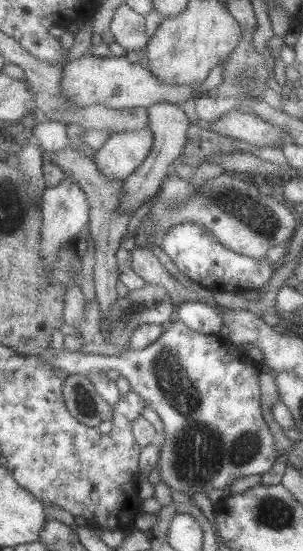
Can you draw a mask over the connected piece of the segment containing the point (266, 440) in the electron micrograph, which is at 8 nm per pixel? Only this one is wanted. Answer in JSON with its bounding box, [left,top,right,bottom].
[39,319,278,497]

